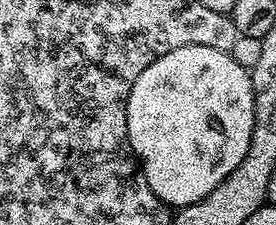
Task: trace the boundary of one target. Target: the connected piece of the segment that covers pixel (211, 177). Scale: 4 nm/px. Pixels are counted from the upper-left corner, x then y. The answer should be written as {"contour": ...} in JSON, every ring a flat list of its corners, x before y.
{"contour":[[180,46,180,50,168,50,164,58,156,58,156,62,132,82,132,90,126,99,128,142,138,158,140,171,155,194,167,206,187,208,212,194,212,190,244,162,252,142,255,114,254,87,247,68,233,60,229,52,221,52,212,46]]}

